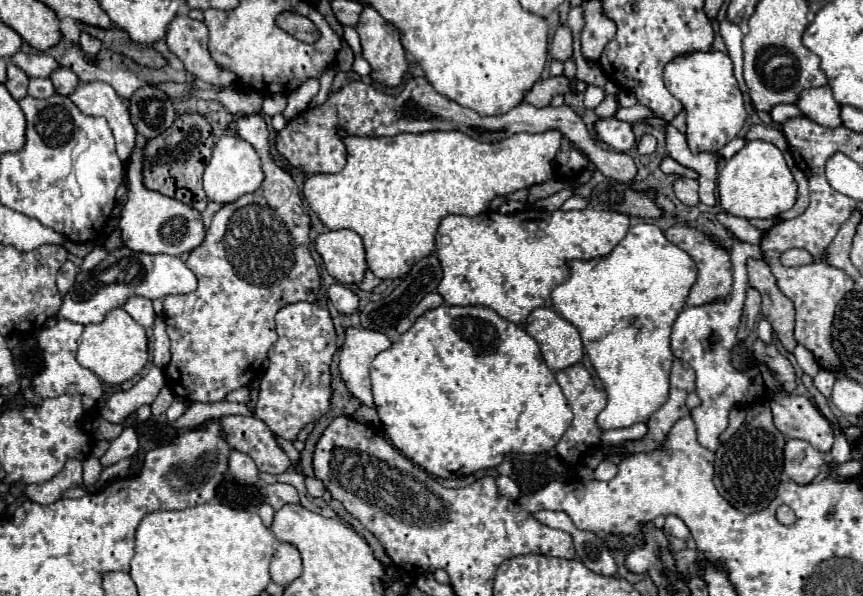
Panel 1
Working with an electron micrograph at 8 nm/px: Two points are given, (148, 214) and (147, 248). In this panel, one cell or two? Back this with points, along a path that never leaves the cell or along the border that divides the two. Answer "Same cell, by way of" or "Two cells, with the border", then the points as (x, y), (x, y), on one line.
Same cell, by way of (142, 240)

